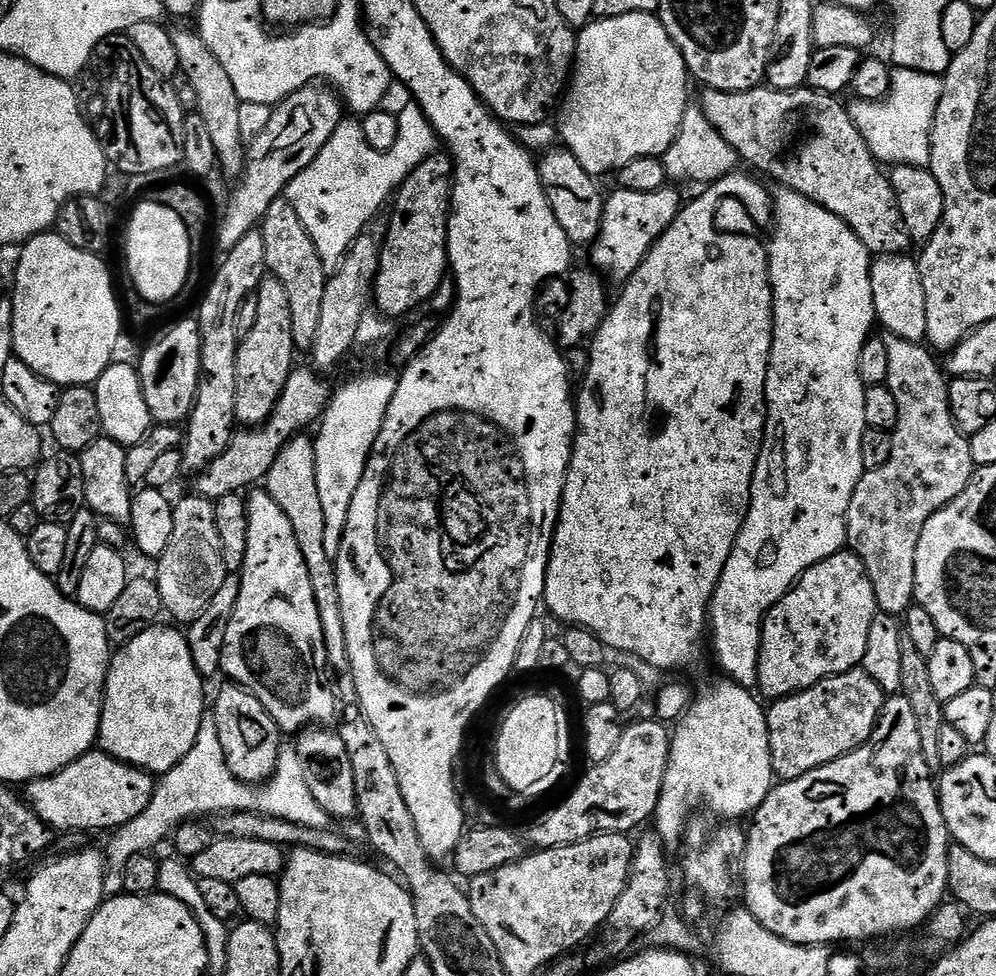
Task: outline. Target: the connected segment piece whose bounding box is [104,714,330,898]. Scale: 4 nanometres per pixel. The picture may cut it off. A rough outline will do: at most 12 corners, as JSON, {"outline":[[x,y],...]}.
{"outline":[[215,715],[159,777],[150,806],[111,833],[105,895],[130,858],[203,812],[326,828],[295,747],[266,783],[226,766]]}

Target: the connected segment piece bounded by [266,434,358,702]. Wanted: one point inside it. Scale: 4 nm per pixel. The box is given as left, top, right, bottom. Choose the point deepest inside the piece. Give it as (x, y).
(293, 480)

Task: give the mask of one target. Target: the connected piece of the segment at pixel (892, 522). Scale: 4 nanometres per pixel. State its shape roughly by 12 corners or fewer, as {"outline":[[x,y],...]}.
{"outline":[[888,336],[886,466],[846,514],[877,609],[916,599],[922,526],[978,466],[933,349]]}

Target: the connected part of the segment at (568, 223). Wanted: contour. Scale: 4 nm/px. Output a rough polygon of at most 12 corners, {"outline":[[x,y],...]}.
{"outline":[[570,149],[539,161],[540,180],[573,245],[591,246],[605,193]]}

